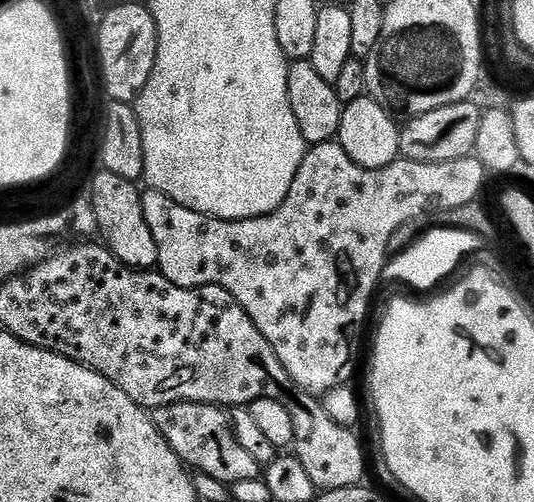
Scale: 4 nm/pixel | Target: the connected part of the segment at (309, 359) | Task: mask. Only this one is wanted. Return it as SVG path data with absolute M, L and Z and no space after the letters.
M332 140L306 152L281 206L262 217L242 221L208 217L151 188L142 192L141 202L147 227L151 227L155 247L159 247L156 268L161 274L184 289L214 285L231 291L243 311L251 315L255 327L263 331L263 337L271 343L294 383L303 391L324 395L352 382L357 352L361 349L361 328L369 313L369 300L377 284L383 281L391 235L399 227L413 223L432 201L438 201L445 209L454 209L478 200L485 180L485 168L476 155L439 163L398 159L382 169L364 169L350 159L341 144Z

